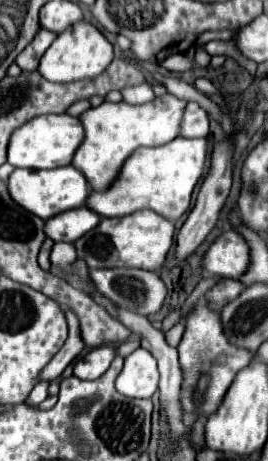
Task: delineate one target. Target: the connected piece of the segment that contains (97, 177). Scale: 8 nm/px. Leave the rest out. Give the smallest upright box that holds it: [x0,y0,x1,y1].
[73,91,185,190]

